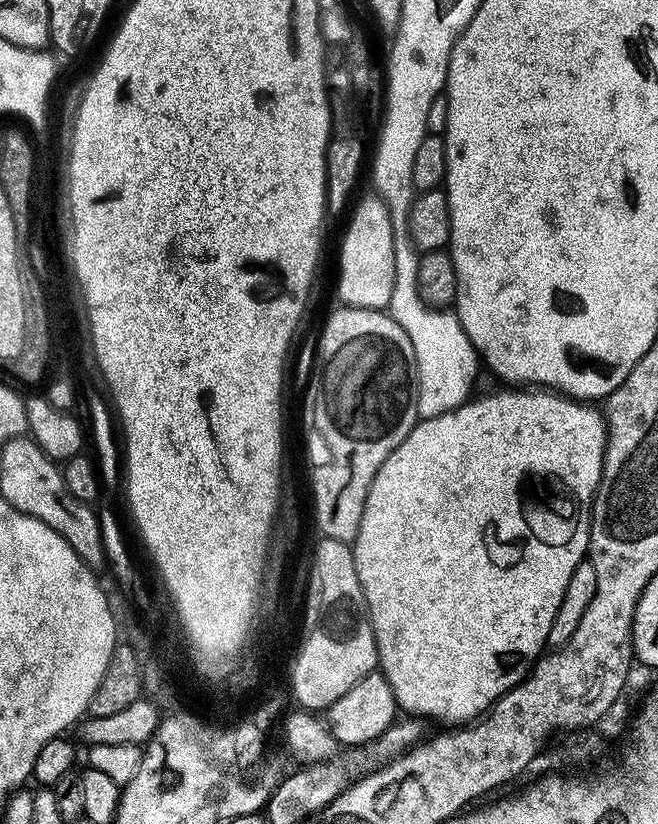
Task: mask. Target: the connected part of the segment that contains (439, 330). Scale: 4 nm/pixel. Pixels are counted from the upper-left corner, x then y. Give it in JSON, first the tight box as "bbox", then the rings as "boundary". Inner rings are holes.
{"bbox":[387,238,478,420],"boundary":[[[400,238],[396,242],[394,294],[390,298],[387,311],[398,322],[398,326],[406,330],[406,338],[410,338],[414,346],[414,376],[418,381],[416,410],[423,419],[429,420],[438,414],[454,410],[473,395],[472,383],[476,380],[478,353],[470,338],[466,338],[466,330],[462,330],[455,311],[434,308],[418,294],[418,252],[407,239],[404,240]]]}

